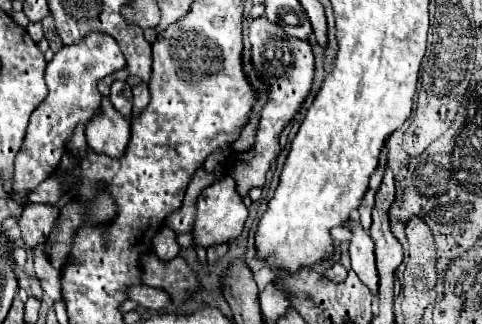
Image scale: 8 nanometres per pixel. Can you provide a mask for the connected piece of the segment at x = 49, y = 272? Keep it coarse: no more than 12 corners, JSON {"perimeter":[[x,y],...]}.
{"perimeter":[[46,241],[33,248],[34,271],[53,301],[62,300],[61,271],[44,255]]}

